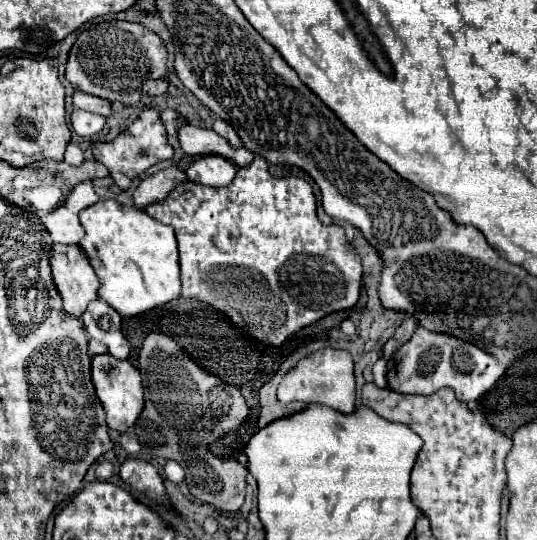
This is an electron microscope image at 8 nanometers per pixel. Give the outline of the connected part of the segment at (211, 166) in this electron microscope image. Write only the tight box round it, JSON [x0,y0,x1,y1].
[188,156,236,186]

